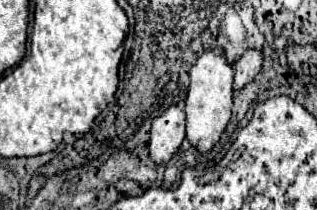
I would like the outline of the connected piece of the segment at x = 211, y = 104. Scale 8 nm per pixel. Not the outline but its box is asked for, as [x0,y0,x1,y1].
[186,50,234,154]

